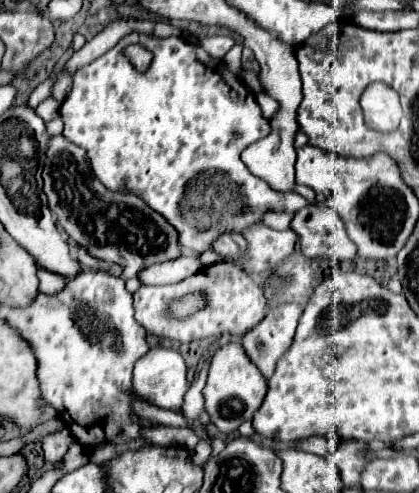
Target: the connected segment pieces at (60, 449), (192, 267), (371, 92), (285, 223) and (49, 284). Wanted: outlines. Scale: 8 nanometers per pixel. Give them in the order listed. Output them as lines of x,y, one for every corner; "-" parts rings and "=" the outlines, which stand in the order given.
65,428
61,432
53,432
53,434
47,434
43,438
43,454
45,454
45,460
47,462
59,462
69,446
75,442
75,438
71,436
71,432
=
189,252
189,254
183,254
175,260
147,266
139,272
137,278
143,284
173,284
173,282
185,280
189,274
195,274
197,270
201,270
197,254
=
373,84
361,96
361,108
365,114
365,123
375,132
395,132
401,120
399,94
385,86
=
271,211
269,214
265,214
263,222
265,226
274,230
283,230
289,228
293,216
294,214
291,213
=
43,268
37,270
37,278
39,278
39,292
43,294
59,294
65,288
65,278
59,278
59,274
51,274

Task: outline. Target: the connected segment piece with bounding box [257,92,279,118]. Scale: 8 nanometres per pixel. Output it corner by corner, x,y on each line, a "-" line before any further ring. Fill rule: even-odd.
257,94
257,102
259,102
259,106
261,106
261,110
263,110
263,116
266,118
271,118
275,112
277,112
277,102
273,100
273,98
269,98
267,94

